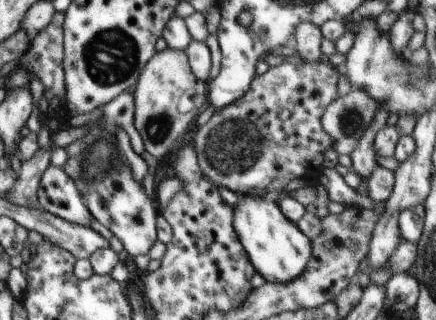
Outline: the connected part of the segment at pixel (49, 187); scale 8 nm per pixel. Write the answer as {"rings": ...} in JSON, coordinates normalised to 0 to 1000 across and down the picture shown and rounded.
{"rings":[[[115,513],[99,538],[85,625],[96,653],[142,688],[195,709],[206,709],[218,688],[174,572],[144,522]]]}

